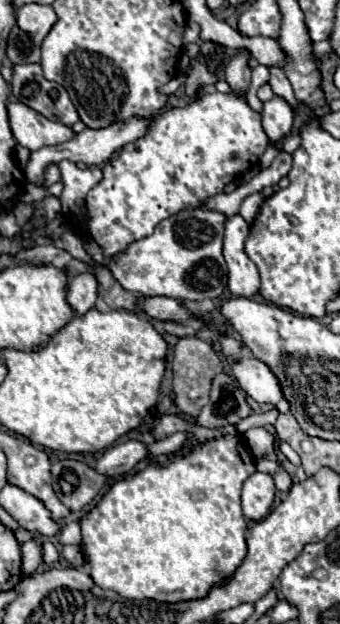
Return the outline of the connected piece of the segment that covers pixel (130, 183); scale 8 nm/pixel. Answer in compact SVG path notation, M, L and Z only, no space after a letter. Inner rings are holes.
M206 92L188 106L166 108L152 120L152 126L142 138L126 144L120 154L104 164L104 178L86 196L86 216L82 218L82 230L102 248L104 258L112 258L132 242L150 236L156 224L164 218L184 208L198 208L208 198L222 194L226 184L230 184L250 166L258 164L266 148L268 140L260 124L260 114L254 112L244 98L238 98L232 92Z

